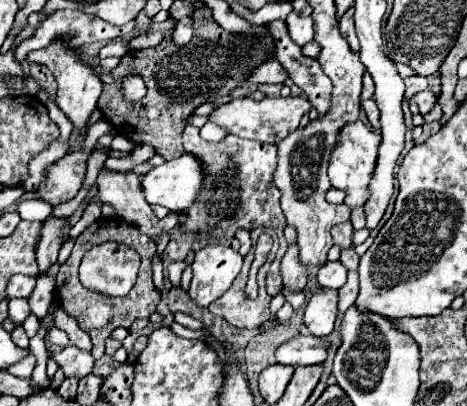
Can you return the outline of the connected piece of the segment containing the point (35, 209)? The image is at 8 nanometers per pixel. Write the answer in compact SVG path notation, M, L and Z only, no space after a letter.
M25 200L17 209L22 220L43 222L52 212L52 206L41 200Z

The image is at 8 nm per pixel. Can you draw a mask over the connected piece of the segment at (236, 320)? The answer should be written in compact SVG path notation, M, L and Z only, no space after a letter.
M277 236L273 237L273 246L268 254L266 262L258 271L258 298L256 300L246 300L244 294L244 286L248 280L248 270L250 264L246 262L242 272L236 276L232 288L218 298L216 302L212 302L212 306L208 308L212 314L222 316L228 324L236 326L236 328L250 328L256 330L262 322L266 322L270 318L270 296L266 292L266 275L270 265L276 257L276 252L279 249L279 240Z

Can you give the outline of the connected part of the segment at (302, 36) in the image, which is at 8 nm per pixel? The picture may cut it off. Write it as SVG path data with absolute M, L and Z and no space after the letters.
M294 10L286 16L286 26L288 26L288 34L290 38L302 46L304 42L312 42L314 40L314 24L310 16L300 16Z

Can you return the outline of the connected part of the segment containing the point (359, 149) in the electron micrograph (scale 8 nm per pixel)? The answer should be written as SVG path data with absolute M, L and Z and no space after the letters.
M360 120L344 126L344 130L340 132L340 146L336 146L336 150L332 152L328 176L330 176L330 182L332 182L334 188L344 190L348 194L346 200L344 200L346 206L356 208L356 206L366 204L366 200L370 196L368 184L370 184L370 178L372 178L374 168L376 168L380 144L382 144L382 136L376 134L376 132L370 132L370 128L366 128Z

